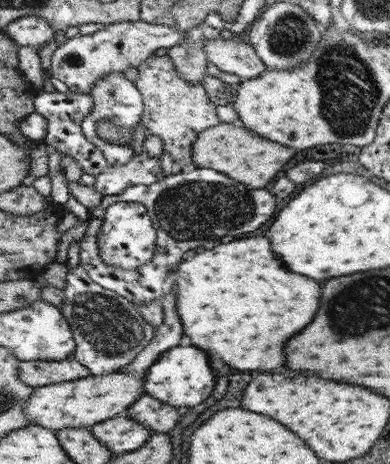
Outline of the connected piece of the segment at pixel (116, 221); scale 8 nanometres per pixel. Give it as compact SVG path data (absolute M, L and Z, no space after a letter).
M123 201L109 205L96 234L96 247L103 263L120 268L141 268L151 262L156 247L157 233L143 203Z

